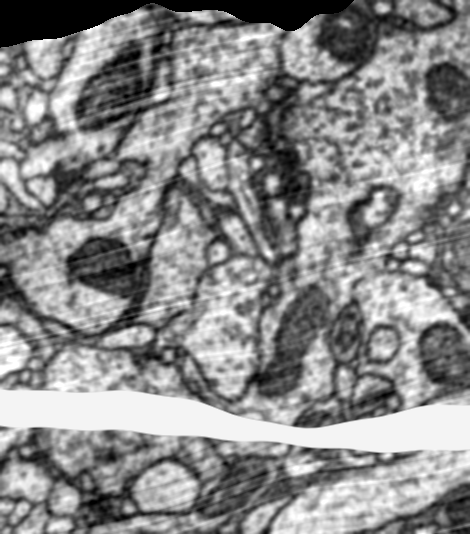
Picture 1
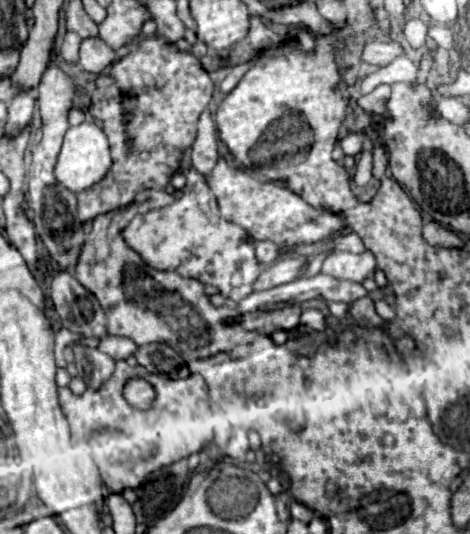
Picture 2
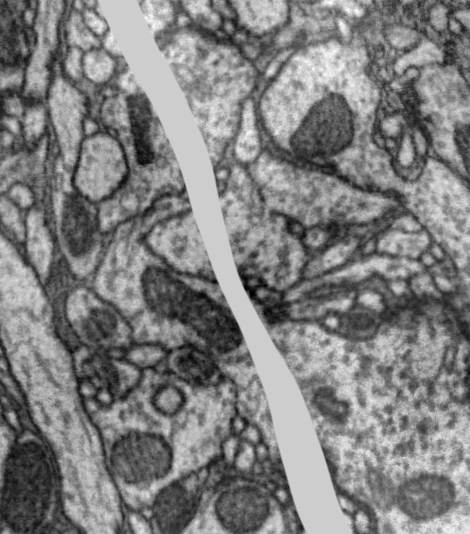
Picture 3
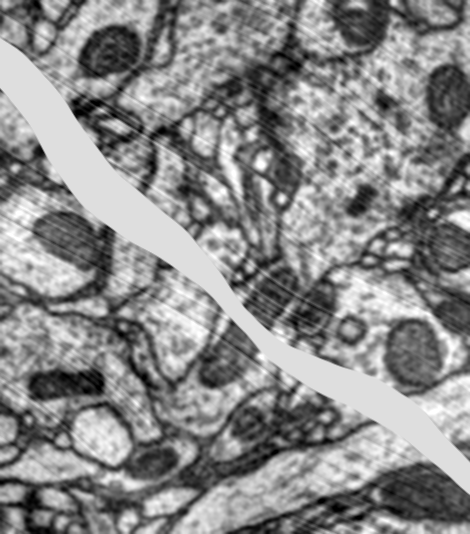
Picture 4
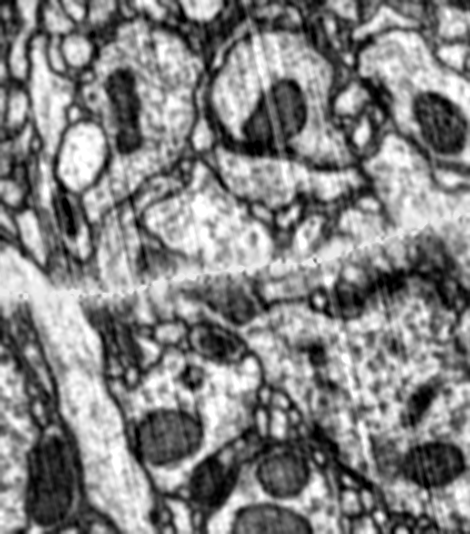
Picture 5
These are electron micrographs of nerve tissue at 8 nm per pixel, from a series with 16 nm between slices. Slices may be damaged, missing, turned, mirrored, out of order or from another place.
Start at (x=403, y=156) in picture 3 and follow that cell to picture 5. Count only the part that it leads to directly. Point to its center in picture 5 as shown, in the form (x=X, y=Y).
(x=364, y=134)

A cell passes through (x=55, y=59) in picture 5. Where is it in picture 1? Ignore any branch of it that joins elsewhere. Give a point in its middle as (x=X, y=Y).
(x=63, y=525)

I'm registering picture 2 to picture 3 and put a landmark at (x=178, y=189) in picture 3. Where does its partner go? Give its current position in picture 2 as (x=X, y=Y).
(x=162, y=183)

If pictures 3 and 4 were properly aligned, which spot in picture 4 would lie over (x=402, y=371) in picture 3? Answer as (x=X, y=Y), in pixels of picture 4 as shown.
(x=330, y=128)

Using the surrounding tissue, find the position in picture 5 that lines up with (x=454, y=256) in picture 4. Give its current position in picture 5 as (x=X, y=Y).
(x=273, y=478)

